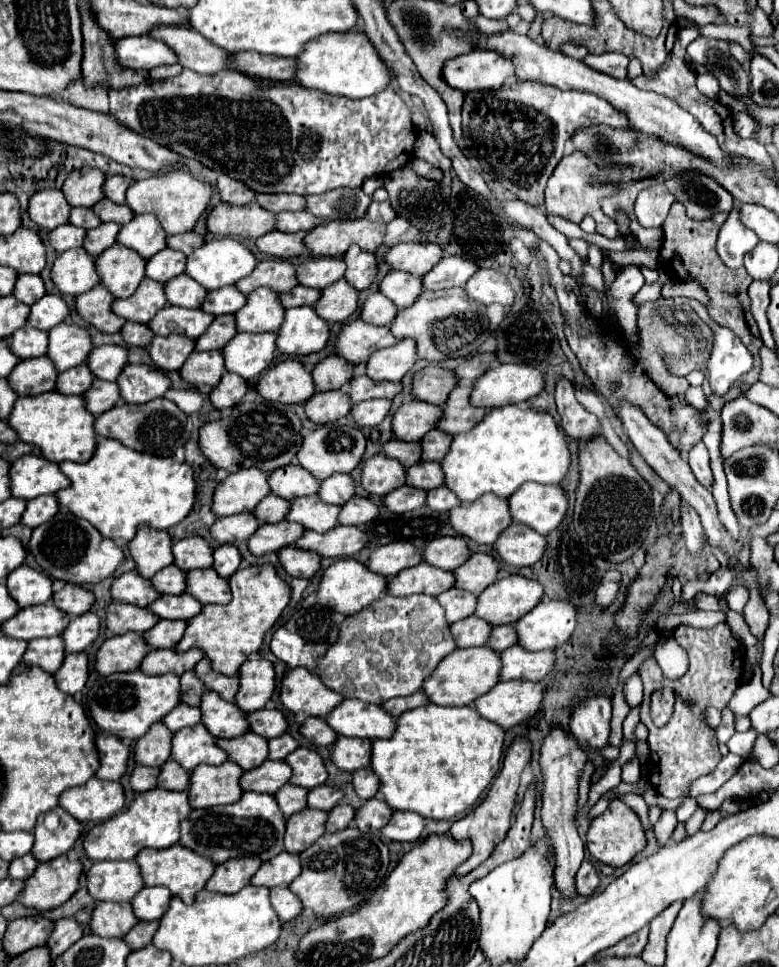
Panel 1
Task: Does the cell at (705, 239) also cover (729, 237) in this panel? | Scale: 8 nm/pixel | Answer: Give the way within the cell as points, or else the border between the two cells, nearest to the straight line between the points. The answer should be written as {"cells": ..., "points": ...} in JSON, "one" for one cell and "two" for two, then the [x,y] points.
{"cells":"two","points":[[729,212],[728,219],[721,227],[718,241],[716,242],[718,256],[731,269],[744,268]]}

